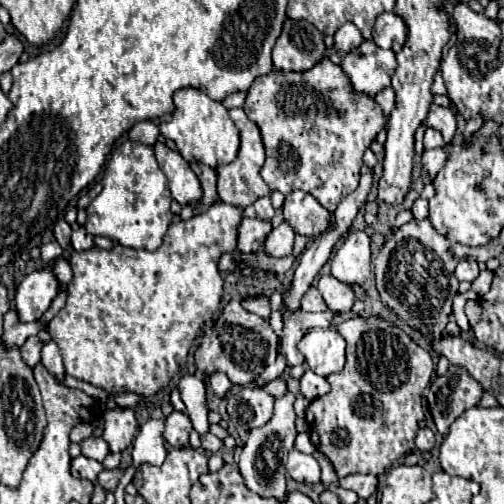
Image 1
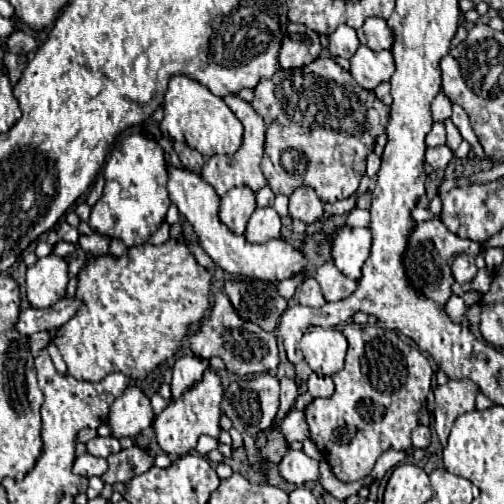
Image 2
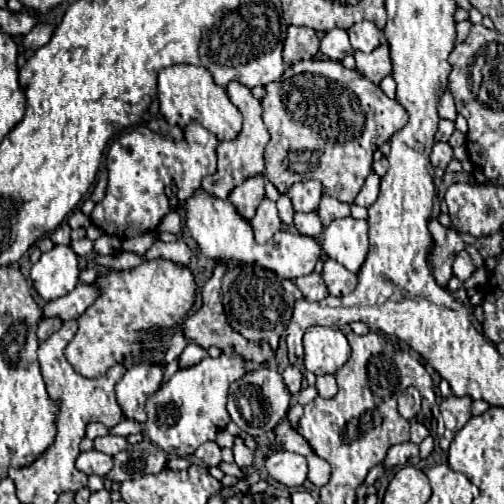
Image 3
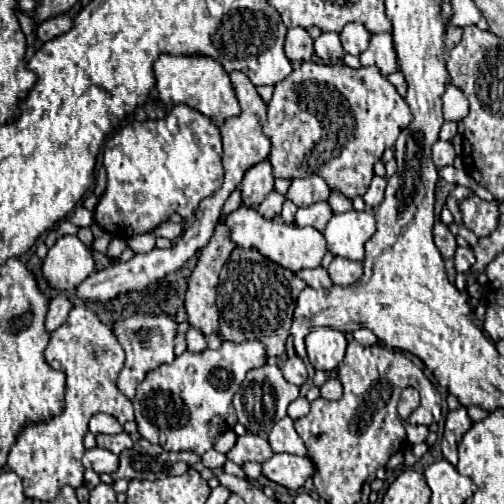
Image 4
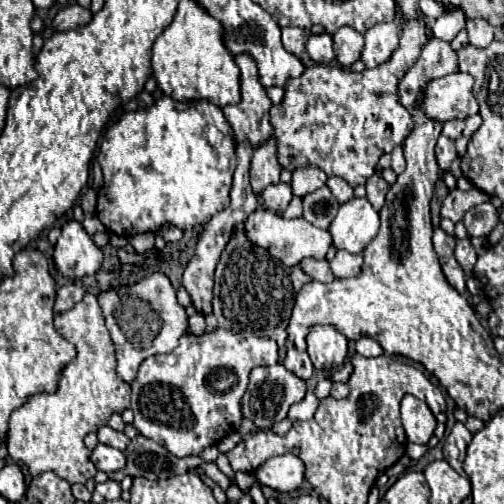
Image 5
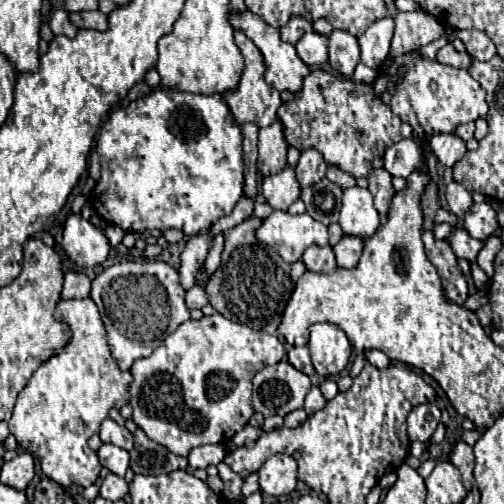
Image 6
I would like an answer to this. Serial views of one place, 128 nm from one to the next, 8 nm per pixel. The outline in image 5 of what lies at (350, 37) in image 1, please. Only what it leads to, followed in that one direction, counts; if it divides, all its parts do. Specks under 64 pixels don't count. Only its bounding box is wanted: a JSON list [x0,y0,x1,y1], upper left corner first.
[306,34,334,64]

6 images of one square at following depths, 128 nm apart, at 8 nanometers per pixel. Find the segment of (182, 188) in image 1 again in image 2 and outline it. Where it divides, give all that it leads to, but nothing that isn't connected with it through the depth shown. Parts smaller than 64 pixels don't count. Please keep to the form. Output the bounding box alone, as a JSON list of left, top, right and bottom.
[168,164,306,282]

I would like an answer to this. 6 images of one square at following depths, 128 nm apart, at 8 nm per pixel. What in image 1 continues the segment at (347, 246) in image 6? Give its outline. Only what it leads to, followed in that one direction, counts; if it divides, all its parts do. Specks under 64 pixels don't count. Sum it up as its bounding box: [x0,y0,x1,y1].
[318,276,356,314]

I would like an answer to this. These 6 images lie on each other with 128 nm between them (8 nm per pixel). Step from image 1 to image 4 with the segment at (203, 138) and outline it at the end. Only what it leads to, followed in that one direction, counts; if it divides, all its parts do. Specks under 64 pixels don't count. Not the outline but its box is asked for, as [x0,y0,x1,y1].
[154,54,240,126]

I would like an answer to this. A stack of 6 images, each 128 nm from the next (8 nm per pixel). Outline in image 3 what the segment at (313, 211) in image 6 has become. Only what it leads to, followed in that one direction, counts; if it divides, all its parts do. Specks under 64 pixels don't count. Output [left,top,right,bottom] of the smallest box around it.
[294,212,324,236]

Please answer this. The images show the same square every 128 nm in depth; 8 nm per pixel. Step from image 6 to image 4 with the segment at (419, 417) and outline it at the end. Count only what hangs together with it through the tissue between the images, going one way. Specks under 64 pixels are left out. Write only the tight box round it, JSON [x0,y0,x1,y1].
[398,388,428,444]

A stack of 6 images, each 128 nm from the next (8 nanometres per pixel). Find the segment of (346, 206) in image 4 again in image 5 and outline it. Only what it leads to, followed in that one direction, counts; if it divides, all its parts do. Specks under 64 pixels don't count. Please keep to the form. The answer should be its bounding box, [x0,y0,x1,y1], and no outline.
[326,176,354,204]

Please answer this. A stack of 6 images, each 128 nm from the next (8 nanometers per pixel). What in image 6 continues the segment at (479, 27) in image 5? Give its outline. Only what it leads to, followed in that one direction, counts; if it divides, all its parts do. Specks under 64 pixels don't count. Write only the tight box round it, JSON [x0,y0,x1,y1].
[447,30,496,60]

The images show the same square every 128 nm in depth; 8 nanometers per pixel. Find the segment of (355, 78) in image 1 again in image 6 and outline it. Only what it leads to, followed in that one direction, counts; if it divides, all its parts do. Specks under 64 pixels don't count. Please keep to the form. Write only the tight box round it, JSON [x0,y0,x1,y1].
[360,16,394,70]

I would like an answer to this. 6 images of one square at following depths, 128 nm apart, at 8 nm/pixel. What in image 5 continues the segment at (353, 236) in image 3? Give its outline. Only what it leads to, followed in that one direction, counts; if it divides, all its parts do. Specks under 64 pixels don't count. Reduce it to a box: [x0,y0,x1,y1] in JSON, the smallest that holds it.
[328,198,380,254]

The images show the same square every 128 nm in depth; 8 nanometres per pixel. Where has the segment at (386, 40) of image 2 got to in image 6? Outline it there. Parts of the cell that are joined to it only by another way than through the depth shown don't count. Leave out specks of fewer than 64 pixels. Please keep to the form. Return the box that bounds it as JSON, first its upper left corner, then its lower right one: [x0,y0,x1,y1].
[330,30,360,76]

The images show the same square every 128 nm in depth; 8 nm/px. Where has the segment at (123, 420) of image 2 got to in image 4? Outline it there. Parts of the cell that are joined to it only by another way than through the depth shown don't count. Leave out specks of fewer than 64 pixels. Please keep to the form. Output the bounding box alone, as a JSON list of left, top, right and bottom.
[114,314,178,400]

